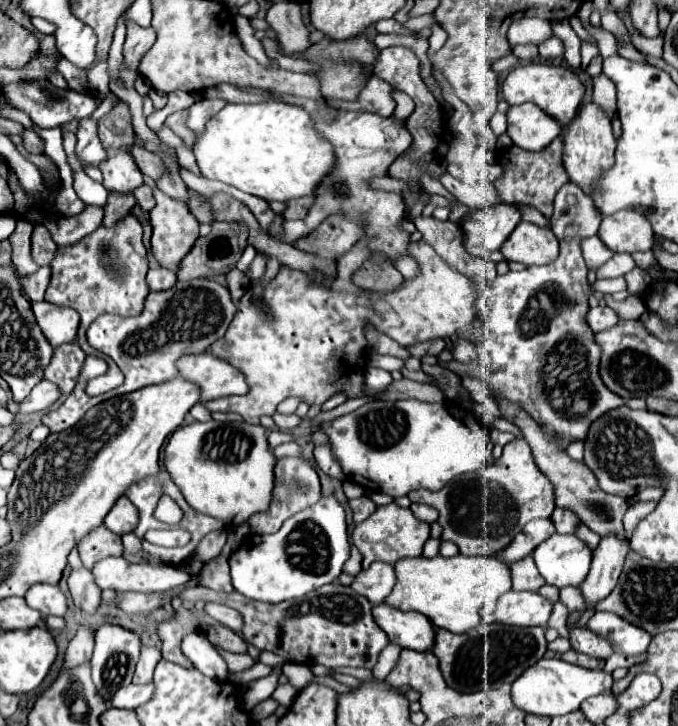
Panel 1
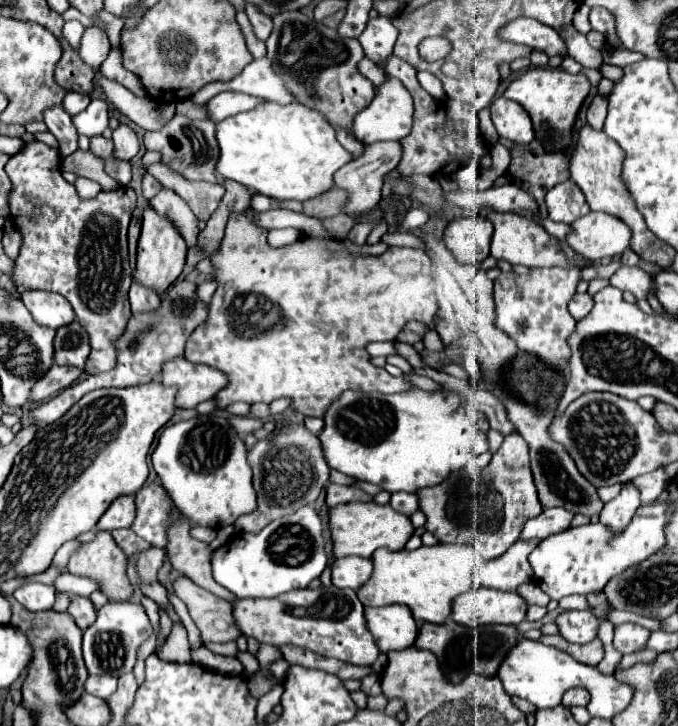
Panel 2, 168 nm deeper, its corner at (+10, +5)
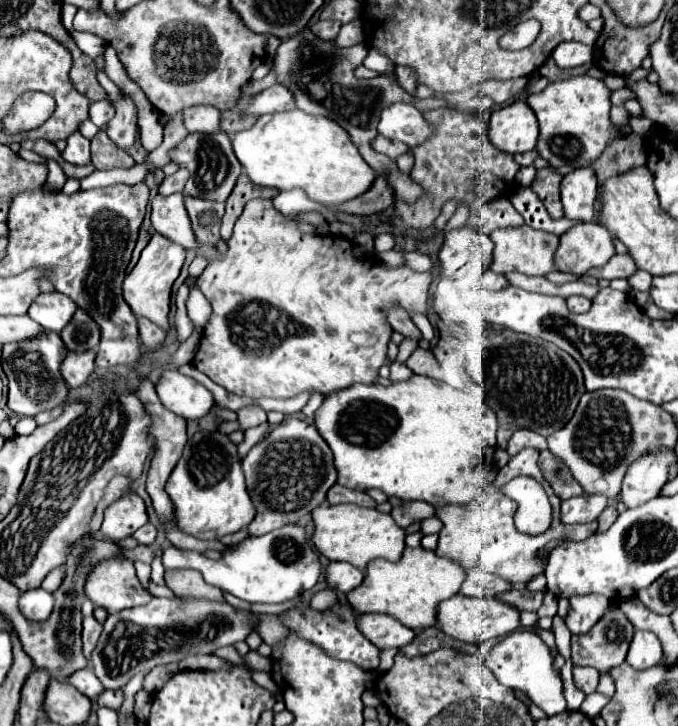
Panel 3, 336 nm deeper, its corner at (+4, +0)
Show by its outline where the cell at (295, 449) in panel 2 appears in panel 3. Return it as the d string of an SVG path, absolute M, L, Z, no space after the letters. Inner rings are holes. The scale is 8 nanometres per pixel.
M289 417L279 423L261 443L257 443L245 457L243 473L249 495L257 507L255 519L249 523L249 535L263 535L287 523L297 523L325 501L327 491L337 483L333 453L319 437L315 425Z

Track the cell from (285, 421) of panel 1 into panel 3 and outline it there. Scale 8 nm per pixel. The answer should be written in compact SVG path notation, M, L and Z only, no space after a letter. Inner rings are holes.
M245 407L245 409L239 409L237 415L239 415L239 423L243 429L257 427L267 421L267 413L261 407Z

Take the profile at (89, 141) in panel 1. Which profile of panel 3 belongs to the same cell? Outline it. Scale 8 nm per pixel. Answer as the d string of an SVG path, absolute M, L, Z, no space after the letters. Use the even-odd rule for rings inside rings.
M105 99L105 101L91 103L91 107L89 107L89 119L91 119L97 127L101 127L101 125L107 123L107 115L115 115L115 107L113 107L111 101Z

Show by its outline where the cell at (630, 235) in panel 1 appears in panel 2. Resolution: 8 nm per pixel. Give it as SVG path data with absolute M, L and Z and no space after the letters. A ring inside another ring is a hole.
M589 212L571 224L565 244L579 256L589 260L603 260L619 256L631 240L631 230L621 220L609 214Z

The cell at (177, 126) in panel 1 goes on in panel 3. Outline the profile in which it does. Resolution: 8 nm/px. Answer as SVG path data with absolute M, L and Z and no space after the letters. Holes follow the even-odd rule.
M189 133L175 149L171 149L171 161L179 167L185 167L191 175L185 183L185 193L201 199L211 201L225 201L237 181L237 177L243 173L243 167L239 165L233 149L231 139L227 133Z

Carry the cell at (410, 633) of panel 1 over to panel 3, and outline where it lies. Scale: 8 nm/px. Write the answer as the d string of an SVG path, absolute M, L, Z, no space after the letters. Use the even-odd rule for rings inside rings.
M359 615L359 629L379 649L401 649L415 639L415 631L391 615Z

